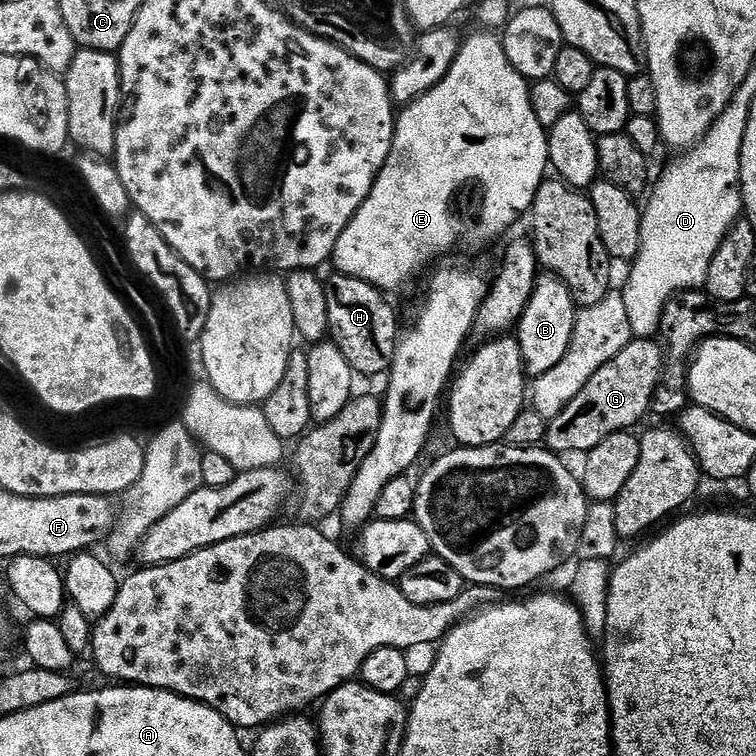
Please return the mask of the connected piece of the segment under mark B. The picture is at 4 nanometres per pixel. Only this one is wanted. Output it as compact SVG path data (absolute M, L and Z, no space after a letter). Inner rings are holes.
M537 275L536 289L518 325L524 370L529 377L537 378L546 374L566 356L567 348L571 344L571 335L574 334L577 311L578 306L570 290L557 276Z

